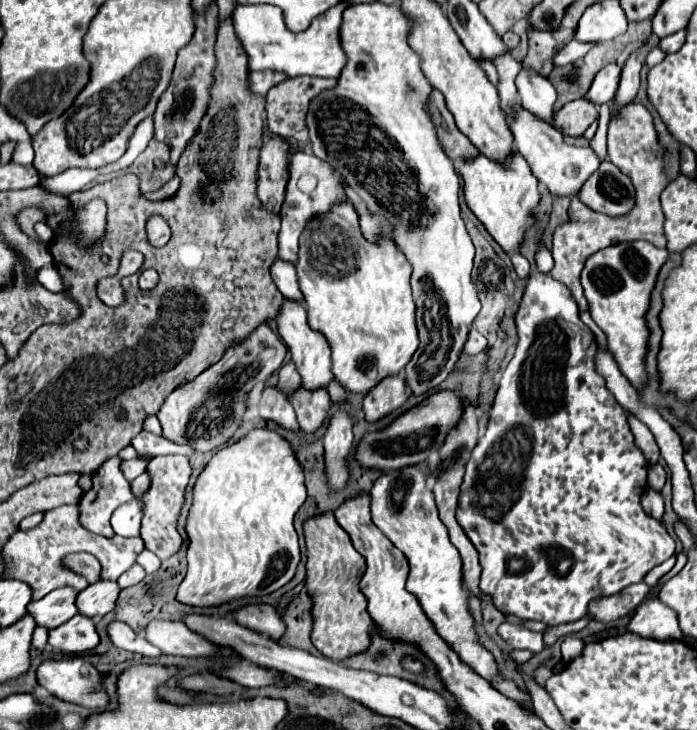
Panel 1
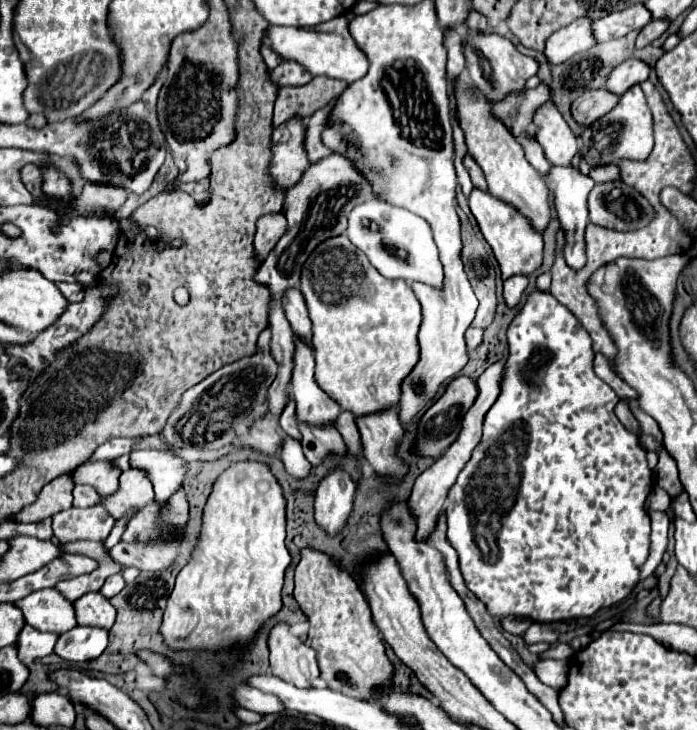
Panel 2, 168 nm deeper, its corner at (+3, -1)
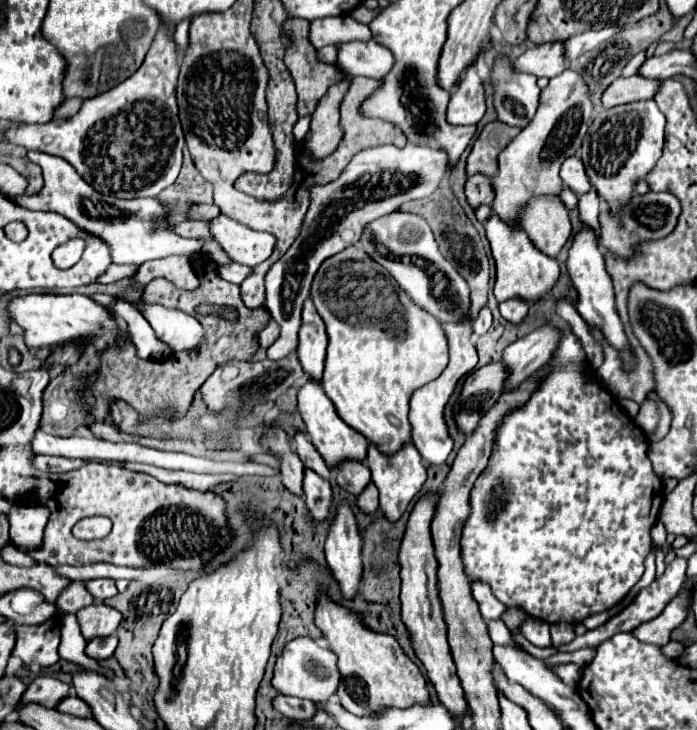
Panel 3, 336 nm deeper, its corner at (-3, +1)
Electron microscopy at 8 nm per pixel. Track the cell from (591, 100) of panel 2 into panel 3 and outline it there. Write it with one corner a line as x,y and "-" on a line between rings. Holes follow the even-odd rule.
619,77
615,79
603,93
603,109
611,109
615,105
633,103
641,99
653,99
655,89
659,89
659,81
643,79
643,77

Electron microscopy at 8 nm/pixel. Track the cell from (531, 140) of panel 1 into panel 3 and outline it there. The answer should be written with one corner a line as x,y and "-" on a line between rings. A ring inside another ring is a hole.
583,227
581,231
577,231
573,235
573,243
571,243
571,249
569,249
569,257
567,257
567,271
569,271
569,277
579,293
579,301
577,301
577,311
581,313
581,317
589,323
589,325
595,325
603,331
603,335
607,337
607,341
611,341
611,345
617,345
619,351
623,351
623,361
625,361
625,367
629,369
631,367
631,359
633,355
629,353
627,349
627,337
623,333
623,325
617,317
617,311
615,311
615,295
613,295
613,285
611,285
611,277
609,273
605,271
605,263
603,263
603,251
599,247
599,235
589,229
589,227

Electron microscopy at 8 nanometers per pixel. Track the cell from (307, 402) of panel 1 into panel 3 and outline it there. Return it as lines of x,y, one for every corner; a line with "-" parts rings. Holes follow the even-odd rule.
341,461
333,467
337,483
353,495
359,495
371,479
371,473
363,461

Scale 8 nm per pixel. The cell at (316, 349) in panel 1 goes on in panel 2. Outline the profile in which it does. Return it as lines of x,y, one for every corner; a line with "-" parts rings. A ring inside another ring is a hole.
295,339
295,367
289,383
297,407
297,421
315,427
335,427
341,413
337,403
315,383
313,351
301,339

